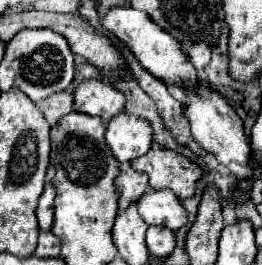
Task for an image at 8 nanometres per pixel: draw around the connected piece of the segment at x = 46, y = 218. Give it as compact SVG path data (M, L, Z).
M47 182L37 206L37 220L41 230L49 230L53 224L53 200L55 200L55 186L53 182Z

